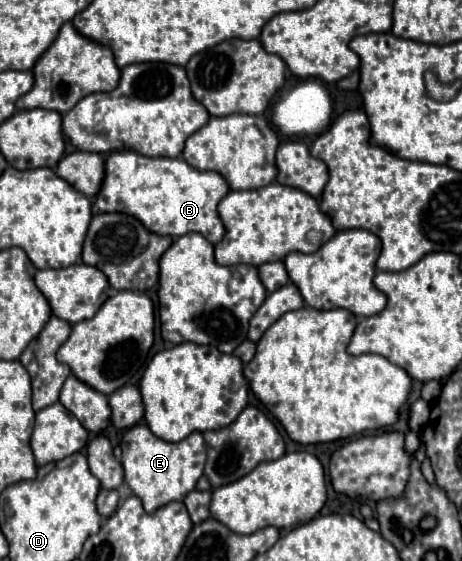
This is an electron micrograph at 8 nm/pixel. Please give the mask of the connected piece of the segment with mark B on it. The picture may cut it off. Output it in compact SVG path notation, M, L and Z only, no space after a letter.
M114 151L106 159L106 177L102 183L100 193L96 195L92 203L92 211L124 211L136 219L140 219L148 231L158 233L158 235L170 235L170 237L180 237L186 233L200 233L204 235L210 243L218 243L226 229L224 223L218 215L218 203L220 199L230 191L230 185L218 171L198 171L192 165L188 165L182 157L170 159L170 157L146 157L136 151Z

